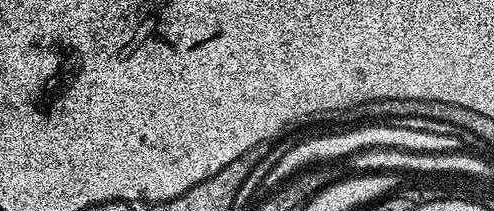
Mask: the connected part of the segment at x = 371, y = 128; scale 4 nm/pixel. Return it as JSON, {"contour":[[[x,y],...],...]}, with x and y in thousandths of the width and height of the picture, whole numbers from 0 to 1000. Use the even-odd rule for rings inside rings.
{"contour":[[[747,583],[727,611],[711,611],[694,630],[666,630],[617,659],[597,687],[583,692],[581,716],[557,791],[536,834],[530,891],[540,905],[563,891],[593,829],[644,773],[690,763],[727,716],[751,697],[791,697],[836,725],[905,725],[927,720],[935,697],[929,640],[905,645],[840,611],[816,611],[802,583]]]}

